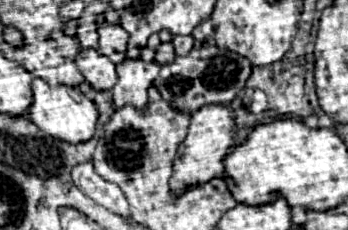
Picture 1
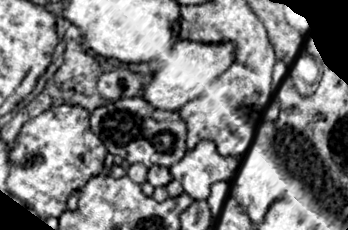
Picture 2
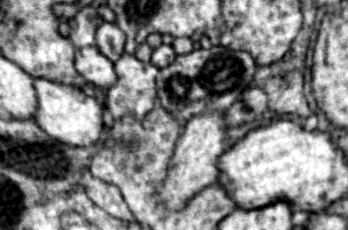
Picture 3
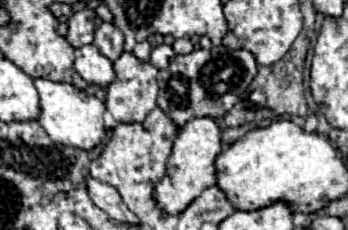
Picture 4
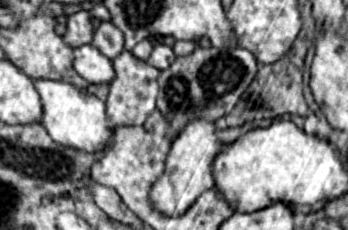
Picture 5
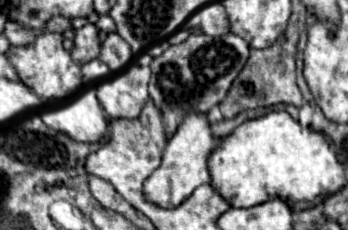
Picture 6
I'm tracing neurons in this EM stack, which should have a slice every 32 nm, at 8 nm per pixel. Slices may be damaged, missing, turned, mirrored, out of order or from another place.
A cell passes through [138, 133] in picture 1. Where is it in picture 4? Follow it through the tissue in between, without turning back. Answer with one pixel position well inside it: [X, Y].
[135, 160]

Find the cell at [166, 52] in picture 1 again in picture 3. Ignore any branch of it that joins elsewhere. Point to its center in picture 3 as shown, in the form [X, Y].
[163, 56]

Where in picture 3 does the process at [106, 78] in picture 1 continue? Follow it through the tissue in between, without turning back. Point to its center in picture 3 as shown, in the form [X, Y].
[91, 64]

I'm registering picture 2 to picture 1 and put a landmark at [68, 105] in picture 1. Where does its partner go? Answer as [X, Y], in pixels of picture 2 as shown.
[245, 183]

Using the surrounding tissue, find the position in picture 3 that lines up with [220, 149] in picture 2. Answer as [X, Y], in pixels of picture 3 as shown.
[130, 113]

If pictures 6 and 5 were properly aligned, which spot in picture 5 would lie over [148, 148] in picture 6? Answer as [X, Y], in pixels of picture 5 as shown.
[150, 152]

